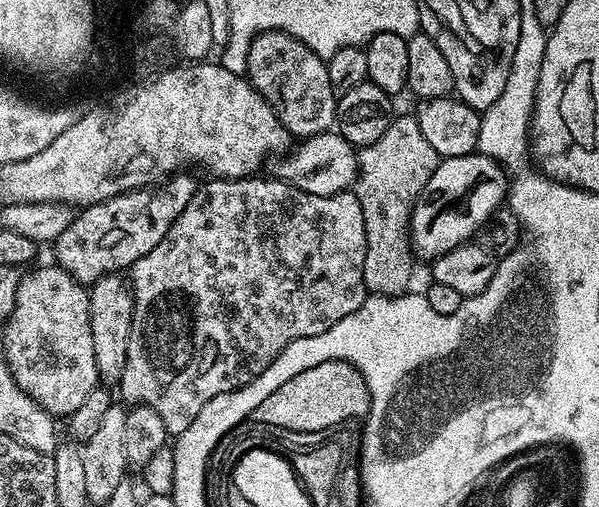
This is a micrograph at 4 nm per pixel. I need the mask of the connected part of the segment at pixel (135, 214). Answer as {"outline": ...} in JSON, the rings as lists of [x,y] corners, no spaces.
{"outline":[[[177,172],[153,185],[143,186],[137,190],[128,190],[113,198],[107,198],[105,202],[93,202],[91,206],[85,206],[73,217],[71,224],[56,238],[54,249],[56,249],[55,265],[61,266],[70,277],[81,284],[97,282],[103,274],[127,271],[146,252],[150,252],[160,243],[162,236],[178,220],[182,208],[190,204],[194,192],[198,189],[188,172]]]}

